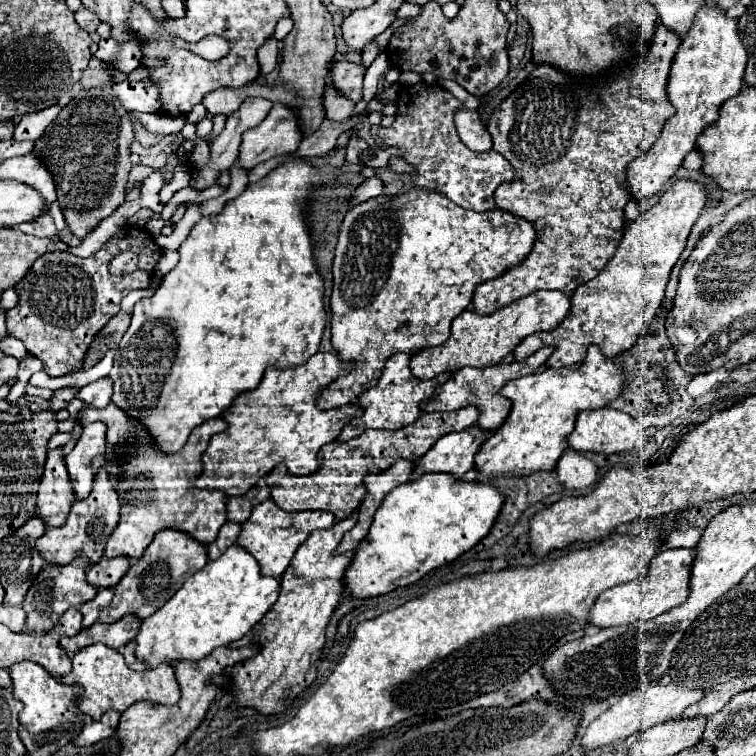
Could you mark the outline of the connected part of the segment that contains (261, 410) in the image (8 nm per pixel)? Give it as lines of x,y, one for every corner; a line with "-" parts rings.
315,353
309,363
299,365
295,369
267,369
259,387
241,393
231,407
221,415
227,423
227,431
213,435
209,441
207,451
203,453
203,473
199,479
195,479
195,487
199,489
217,489
223,491
225,495
245,495
261,477
265,477
277,463
285,463
287,471
291,475
307,475
317,471
317,453
325,443
331,443
337,439
341,429
355,417
361,415
361,409
355,405
345,405
341,409
331,409
331,411
319,411
315,401
321,395
321,391
335,381
341,375
351,373
355,363
343,363
335,353

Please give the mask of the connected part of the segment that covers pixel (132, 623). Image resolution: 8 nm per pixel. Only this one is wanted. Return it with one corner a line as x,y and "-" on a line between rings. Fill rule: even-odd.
123,617
117,623
105,625
105,623
95,623
89,629
83,629
79,635
75,637
63,637
59,647
63,647
67,651
67,655
75,655
81,647
89,647
93,643
105,643
111,649
121,649
123,645
127,645
131,639
137,637
141,621
137,617

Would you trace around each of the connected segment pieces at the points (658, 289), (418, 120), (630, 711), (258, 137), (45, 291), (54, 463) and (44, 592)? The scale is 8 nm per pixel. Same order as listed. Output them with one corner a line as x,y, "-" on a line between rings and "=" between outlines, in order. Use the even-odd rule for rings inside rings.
685,179
675,181
671,189
661,195
657,205
647,213
641,213
639,219
627,223
615,255
595,279
575,289
571,295
569,315
559,323
559,327
555,331
535,333
523,339
523,343
515,347
513,359
523,361
541,347
553,347
545,367
561,369
581,363
589,345
597,345
609,359
631,349
661,305
669,273
683,253
689,231
705,207
705,201
707,195
701,183
=
417,83
417,85
401,85
399,97
397,97
397,111
395,111
395,121
391,127
381,127
377,131
377,137
389,145
389,147
397,147
401,149
401,159
405,159
409,165
415,167
415,173
419,175
403,175
403,173
395,173
387,167
383,169
375,169
377,177
383,183
383,195
385,197
395,197
399,193
407,193
411,187
419,187
419,189
429,189
435,193
441,193
445,197
449,197
453,203
457,203
463,209
469,211
491,211
495,209
495,201
493,201
493,193
495,189
503,183
503,181
511,181
513,179
513,167
509,163
505,163
503,155
495,153
495,151
487,151
487,153
473,153
469,151
457,131
455,131
455,123
453,123
453,115
465,107
457,97
453,97
447,89
443,89
437,83
=
673,683
665,685
665,687
651,687
645,693
641,693
641,691
627,693
587,727
587,733
583,737
583,747
585,747
585,751
595,751
617,739
627,739
633,733
643,733
643,731
651,729
653,725
665,723
667,719
677,719
683,715
683,711
691,703
697,703
703,695
705,695
705,691
701,691
701,689
685,689
685,687
679,687
=
273,105
269,115
253,129
243,135
237,165
251,171
255,165
283,155
295,153
303,133
297,125
297,113
289,111
287,105
=
127,225
127,229
121,229
101,247
101,251
87,259
79,259
67,251
51,251
39,257
29,273
15,285
19,303
5,313
7,333
21,339
29,355
43,361
43,371
49,377
79,371
95,335
119,313
121,299
133,289
149,287
153,267
161,257
159,253
161,249
145,229
141,231
139,227
-
125,247
127,251
143,255
143,259
139,259
139,267
131,275
115,277
109,273
109,263
115,255
123,253
=
55,449
47,455
45,471
39,483
39,493
37,493
39,517
47,527
63,527
69,509
73,505
73,499
75,497
71,491
71,479
67,475
61,449
=
79,557
73,559
69,565
49,565
39,573
39,579
31,587
31,591
27,591
27,599
23,601
23,609
27,613
27,633
43,635
51,631
69,607
79,607
97,595
95,587
91,587
85,579
87,567
89,563
83,561
83,557

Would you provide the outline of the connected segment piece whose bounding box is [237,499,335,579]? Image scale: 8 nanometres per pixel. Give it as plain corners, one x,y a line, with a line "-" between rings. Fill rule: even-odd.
271,499
259,503
247,523
241,525
241,533
237,539
237,545
249,551
261,565
261,573
267,577
279,579
283,571
287,569
289,561
293,559
297,547
309,537
311,531
315,529
329,529
333,527
335,517
327,511
315,511
315,513
285,513
281,511

